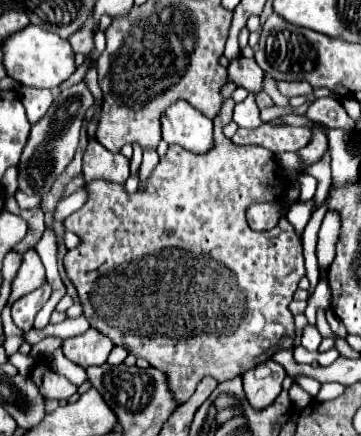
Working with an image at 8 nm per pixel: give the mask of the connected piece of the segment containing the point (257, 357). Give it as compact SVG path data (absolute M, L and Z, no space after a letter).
M226 98L226 102L222 102L222 108L214 118L214 146L206 154L194 154L194 152L184 150L178 144L170 144L168 152L160 158L158 166L152 170L150 178L146 180L144 190L138 190L134 194L128 194L124 184L116 184L110 180L92 180L90 184L86 184L88 200L84 202L84 206L64 220L64 228L74 232L80 238L80 244L74 250L66 252L64 270L70 278L70 282L78 290L78 298L82 302L84 316L88 318L90 326L96 328L98 332L106 334L116 346L126 348L136 358L146 358L156 370L160 370L166 376L168 390L172 392L178 406L184 404L192 396L200 378L212 376L218 382L224 382L224 380L242 376L246 370L266 362L270 358L270 354L274 356L280 350L294 348L296 330L294 330L294 316L290 314L288 304L292 302L292 296L298 288L300 278L304 278L304 274L306 274L304 256L302 256L302 240L296 236L294 226L286 218L280 218L278 226L274 230L264 230L264 232L250 230L250 226L246 222L246 208L250 204L280 200L284 196L284 190L290 186L290 180L280 172L276 158L270 150L256 148L256 146L254 148L252 146L236 146L232 140L228 140L222 134L224 126L228 122L232 122L232 112L234 112L234 100Z

